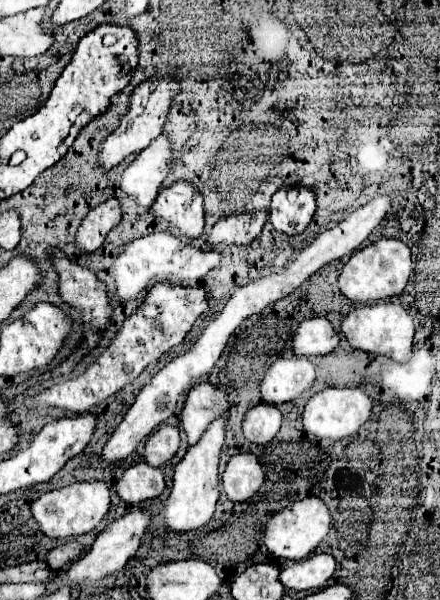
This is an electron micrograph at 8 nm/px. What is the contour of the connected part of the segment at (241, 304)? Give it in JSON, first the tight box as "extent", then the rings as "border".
{"extent":[101,196,391,464],"border":[[[377,196],[377,198],[373,198],[369,204],[361,206],[353,214],[349,214],[335,228],[331,228],[331,230],[323,232],[321,236],[317,236],[315,242],[309,244],[285,270],[281,270],[279,274],[271,274],[271,276],[259,278],[257,282],[251,282],[251,284],[239,288],[229,298],[229,302],[223,308],[223,312],[203,330],[199,340],[183,356],[177,356],[167,366],[163,366],[153,376],[153,380],[139,392],[135,404],[129,408],[129,412],[123,418],[123,422],[117,426],[113,436],[107,440],[107,444],[105,444],[105,448],[101,452],[101,460],[113,464],[113,462],[119,462],[119,460],[127,458],[133,450],[137,450],[141,440],[145,440],[159,424],[163,424],[167,418],[173,416],[175,404],[177,404],[181,392],[187,392],[195,382],[203,380],[211,372],[211,368],[219,360],[219,356],[221,356],[229,336],[235,332],[235,328],[241,324],[241,320],[245,320],[245,318],[249,318],[253,314],[259,314],[265,306],[271,306],[277,300],[281,300],[287,294],[291,294],[305,278],[315,274],[321,266],[325,266],[325,264],[345,256],[345,254],[353,254],[359,248],[359,244],[379,226],[379,222],[389,212],[389,208],[391,208],[391,196]]]}

